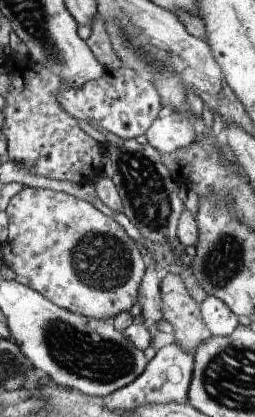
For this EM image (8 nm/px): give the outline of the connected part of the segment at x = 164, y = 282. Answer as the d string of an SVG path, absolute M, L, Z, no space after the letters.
M164 273L161 280L162 316L175 328L175 343L195 354L195 350L212 336L204 322L201 307L185 285L184 276Z

